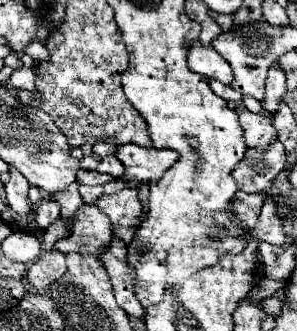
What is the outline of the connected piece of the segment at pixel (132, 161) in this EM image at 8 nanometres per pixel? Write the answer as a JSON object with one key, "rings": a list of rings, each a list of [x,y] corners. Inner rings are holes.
{"rings":[[[137,145],[117,147],[117,159],[123,163],[125,173],[121,179],[149,183],[163,177],[163,173],[177,161],[179,153],[169,149],[145,149]]]}

